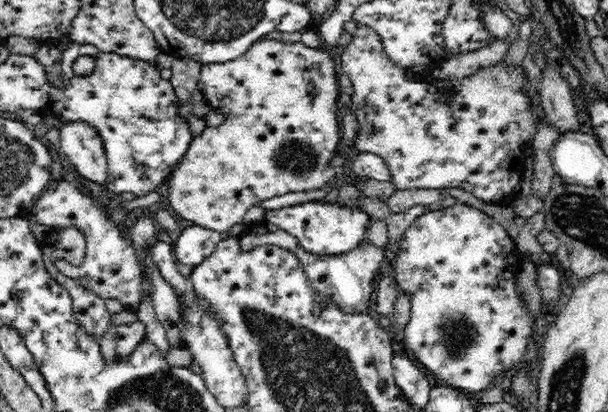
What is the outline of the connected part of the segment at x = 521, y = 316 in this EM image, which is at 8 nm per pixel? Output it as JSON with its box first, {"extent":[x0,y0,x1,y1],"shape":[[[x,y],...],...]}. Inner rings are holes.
{"extent":[393,202,535,393],"shape":[[[457,202],[452,207],[426,211],[418,216],[397,242],[393,278],[411,300],[411,317],[405,326],[405,352],[423,364],[440,386],[479,393],[487,390],[495,374],[515,368],[525,360],[535,326],[534,314],[521,297],[518,272],[523,254],[495,217]]]}

